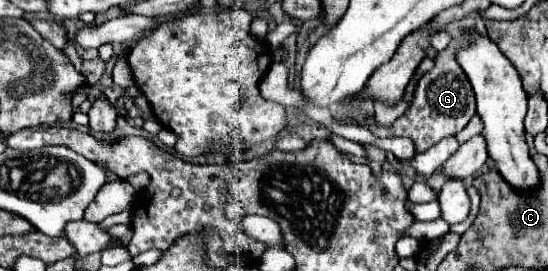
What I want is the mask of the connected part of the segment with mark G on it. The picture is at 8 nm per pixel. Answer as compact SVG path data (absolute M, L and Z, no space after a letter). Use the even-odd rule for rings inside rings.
M454 36L450 46L438 52L438 58L434 60L436 66L426 76L422 76L416 86L410 110L392 128L380 128L374 120L370 120L370 130L374 132L374 136L408 136L414 140L416 152L424 152L442 138L458 134L470 122L470 118L476 114L476 96L468 76L456 62L456 52L462 50L462 46L470 46L470 40L466 40L464 36Z

